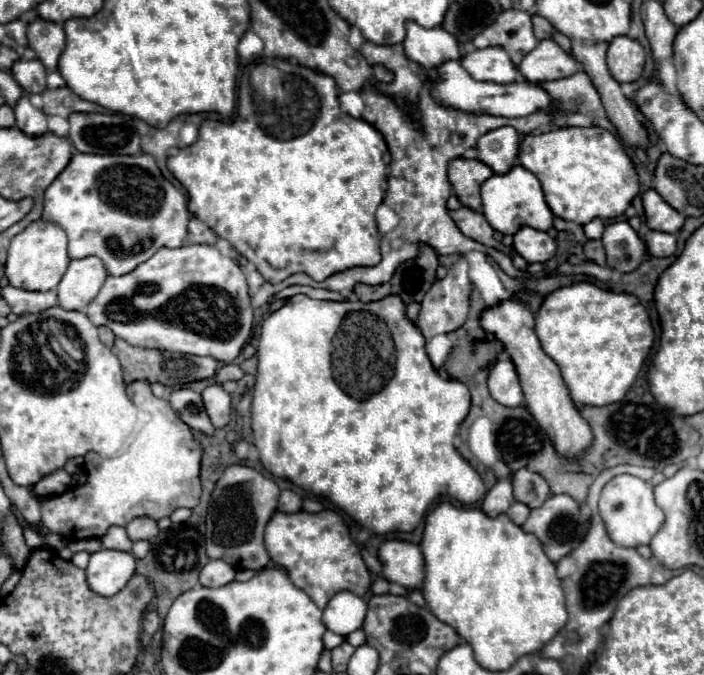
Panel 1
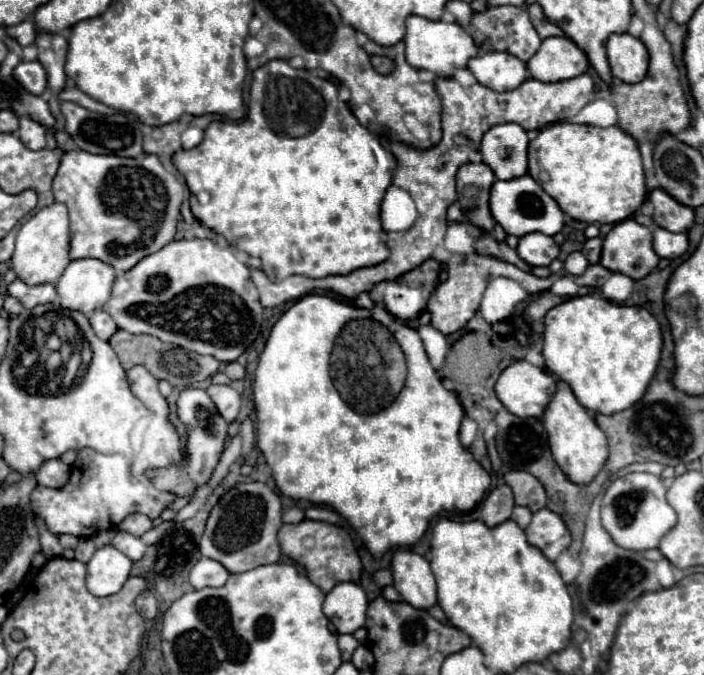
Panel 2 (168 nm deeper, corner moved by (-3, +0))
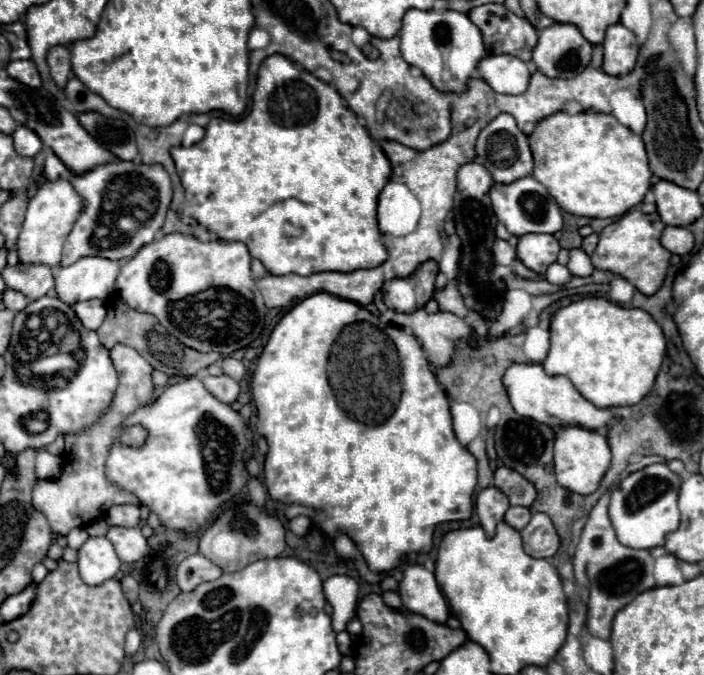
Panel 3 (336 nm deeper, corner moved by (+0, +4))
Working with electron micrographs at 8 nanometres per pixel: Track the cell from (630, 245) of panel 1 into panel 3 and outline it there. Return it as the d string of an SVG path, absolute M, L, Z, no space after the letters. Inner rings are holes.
M628 211L620 219L612 221L608 227L602 229L598 247L592 255L592 263L596 269L612 271L624 279L628 279L638 291L644 295L656 293L656 289L662 285L670 261L670 251L666 251L660 245L660 233L664 229L664 223L660 221L658 213L646 215L640 211Z

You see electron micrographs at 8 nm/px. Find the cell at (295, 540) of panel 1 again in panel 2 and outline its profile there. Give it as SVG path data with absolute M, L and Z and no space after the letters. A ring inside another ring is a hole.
M301 521L301 523L287 523L279 531L279 545L285 555L295 559L299 565L307 569L307 575L315 585L321 587L323 593L331 591L337 583L343 581L359 581L361 575L361 561L355 551L355 545L349 533L337 525L321 523L321 521Z

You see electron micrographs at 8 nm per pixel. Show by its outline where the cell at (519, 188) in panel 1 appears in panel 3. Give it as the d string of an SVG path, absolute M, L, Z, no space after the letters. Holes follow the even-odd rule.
M532 175L522 177L514 183L494 183L490 189L492 209L502 225L506 225L508 233L522 237L526 233L556 233L562 229L562 213L552 195L548 195L546 187L540 185Z

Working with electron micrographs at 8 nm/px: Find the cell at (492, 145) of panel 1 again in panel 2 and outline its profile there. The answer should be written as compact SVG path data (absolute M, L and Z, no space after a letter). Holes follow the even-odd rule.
M501 123L483 135L479 151L497 179L515 179L527 175L527 145L529 137L521 125Z

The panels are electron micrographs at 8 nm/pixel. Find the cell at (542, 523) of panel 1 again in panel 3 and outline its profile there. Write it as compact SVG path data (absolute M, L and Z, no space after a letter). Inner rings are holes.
M534 513L520 535L524 541L524 551L532 557L550 559L560 547L560 537L546 513Z

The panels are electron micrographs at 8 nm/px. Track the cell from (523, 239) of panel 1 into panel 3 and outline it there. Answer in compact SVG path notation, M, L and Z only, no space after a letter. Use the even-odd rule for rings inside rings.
M528 233L520 237L516 247L518 259L536 273L544 273L548 265L556 261L558 251L560 245L554 239L554 235L540 235L540 233Z

